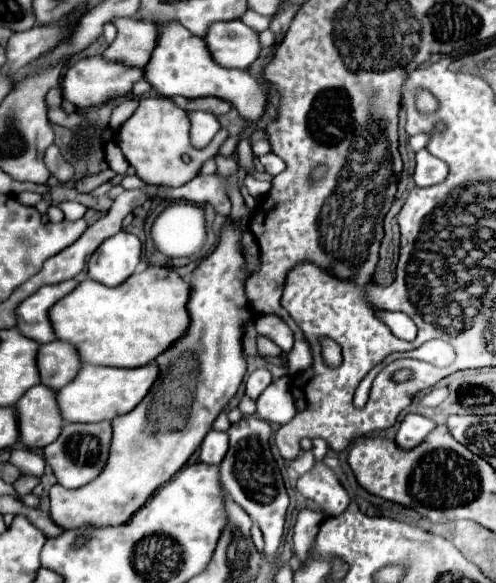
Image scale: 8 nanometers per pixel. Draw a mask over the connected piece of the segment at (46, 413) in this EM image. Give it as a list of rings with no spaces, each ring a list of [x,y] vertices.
[[[36,385],[16,403],[20,419],[20,441],[28,449],[42,449],[56,441],[64,427],[62,413],[56,403],[56,391]]]

